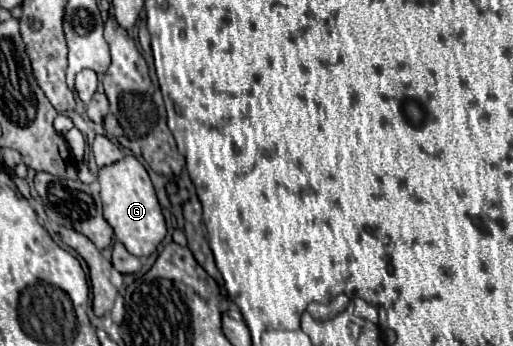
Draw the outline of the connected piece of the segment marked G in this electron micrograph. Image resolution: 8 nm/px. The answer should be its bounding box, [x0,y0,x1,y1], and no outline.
[98,156,166,258]

